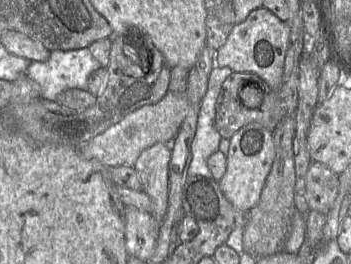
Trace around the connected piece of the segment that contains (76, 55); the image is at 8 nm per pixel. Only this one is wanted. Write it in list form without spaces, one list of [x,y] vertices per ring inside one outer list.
[[[82,48],[69,51],[51,51],[47,61],[31,61],[26,74],[40,86],[41,97],[56,101],[59,94],[67,89],[77,88],[88,91],[89,75],[101,67],[90,50]]]

